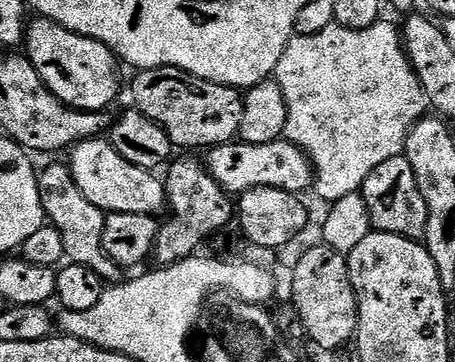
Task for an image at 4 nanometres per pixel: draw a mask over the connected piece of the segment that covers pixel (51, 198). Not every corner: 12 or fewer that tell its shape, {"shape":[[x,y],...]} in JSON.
{"shape":[[67,165],[43,173],[47,221],[67,261],[119,283],[104,246],[105,211]]}

